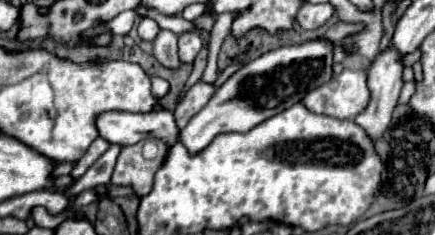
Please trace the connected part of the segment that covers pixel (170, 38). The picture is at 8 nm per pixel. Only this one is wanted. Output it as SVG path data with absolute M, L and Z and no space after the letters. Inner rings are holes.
M160 31L154 39L154 57L168 69L178 69L180 57L178 57L178 35L172 31Z

